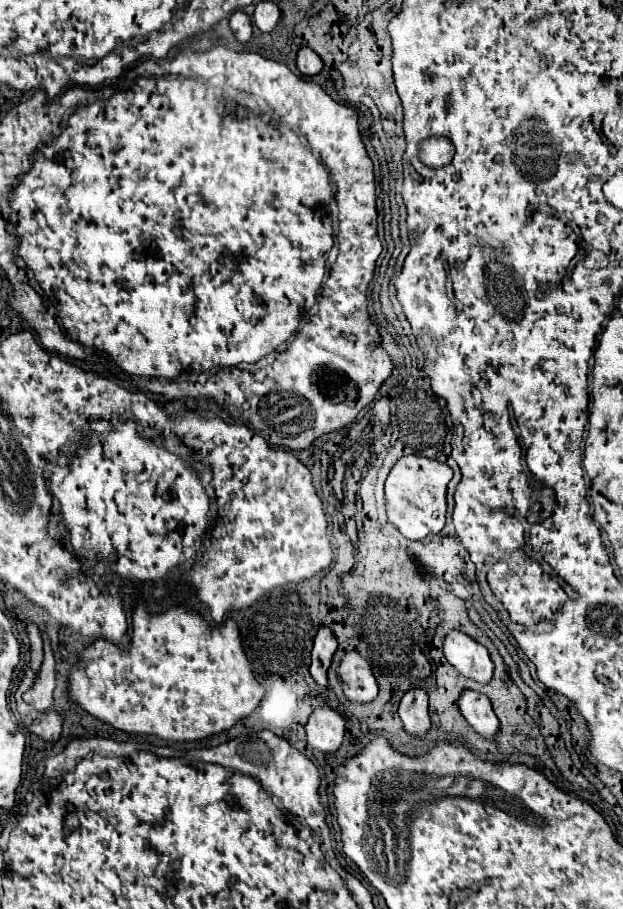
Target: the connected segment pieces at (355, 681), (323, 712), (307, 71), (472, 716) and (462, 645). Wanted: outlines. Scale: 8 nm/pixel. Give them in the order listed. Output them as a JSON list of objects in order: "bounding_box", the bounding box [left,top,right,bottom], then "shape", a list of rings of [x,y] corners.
[{"bounding_box":[339,651,377,703],"shape":[[[347,651],[339,669],[339,683],[343,687],[343,693],[353,703],[371,703],[377,697],[377,681],[371,673],[371,665],[357,653]]]},{"bounding_box":[307,707,345,753],"shape":[[[319,707],[311,713],[307,725],[307,743],[323,753],[335,753],[345,735],[345,719],[331,707]]]},{"bounding_box":[297,47,323,77],"shape":[[[303,47],[303,49],[299,49],[299,55],[297,55],[297,69],[307,77],[319,75],[323,69],[323,61],[319,59],[319,55],[315,51],[311,51],[309,47]]]},{"bounding_box":[459,691,499,741],"shape":[[[463,691],[459,699],[459,709],[477,735],[481,735],[487,741],[493,741],[497,737],[499,719],[495,717],[491,703],[485,695],[475,691]]]},{"bounding_box":[443,631,493,685],"shape":[[[451,631],[445,637],[443,651],[449,663],[465,675],[471,681],[477,681],[481,685],[489,685],[493,679],[493,661],[489,657],[489,651],[473,641],[469,635],[461,631]]]}]

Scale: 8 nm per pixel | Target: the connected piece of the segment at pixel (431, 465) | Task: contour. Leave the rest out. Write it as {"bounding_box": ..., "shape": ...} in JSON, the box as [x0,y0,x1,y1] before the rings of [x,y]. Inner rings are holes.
{"bounding_box":[385,455,453,541],"shape":[[[417,455],[401,457],[385,481],[385,505],[387,505],[389,523],[395,525],[399,533],[411,541],[421,541],[429,535],[437,535],[445,527],[445,515],[447,515],[445,495],[451,477],[453,471],[445,463]]]}

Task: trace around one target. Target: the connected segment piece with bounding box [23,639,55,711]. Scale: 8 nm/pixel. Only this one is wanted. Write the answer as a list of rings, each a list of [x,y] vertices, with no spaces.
[[[45,639],[45,661],[41,673],[37,675],[35,685],[23,695],[23,699],[35,705],[39,711],[47,711],[53,705],[53,689],[55,689],[55,659],[49,641]]]

